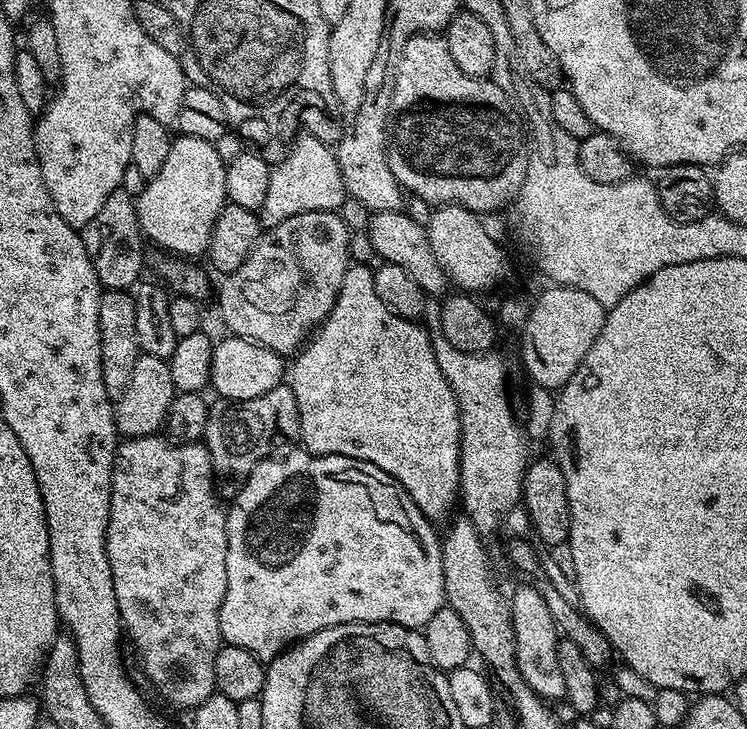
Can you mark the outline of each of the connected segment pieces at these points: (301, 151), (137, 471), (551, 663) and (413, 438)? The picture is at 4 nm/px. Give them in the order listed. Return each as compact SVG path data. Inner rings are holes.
M307 134L297 135L295 140L272 164L270 187L266 190L266 199L262 201L258 213L265 229L278 226L278 222L286 222L286 218L294 218L294 214L306 214L310 210L335 212L344 205L346 193L335 151L318 138Z
M160 434L121 439L112 463L106 550L120 622L153 686L170 703L187 710L194 710L216 691L214 658L222 647L220 611L226 598L228 513L212 493L212 476L212 459L203 443L174 444Z
M524 584L516 593L511 593L510 607L516 661L526 686L530 686L530 690L534 690L534 694L545 702L563 701L566 682L563 681L562 670L558 667L558 646L562 637L550 615L550 606L546 606L546 598L540 593L539 587L531 588Z
M353 263L342 278L340 293L330 314L324 319L324 323L320 325L315 335L299 349L298 355L291 361L290 387L298 402L299 443L307 451L313 452L315 456L345 456L378 466L378 470L390 474L403 486L406 494L410 494L410 498L418 506L418 510L422 510L427 520L439 522L439 520L449 519L448 511L451 510L452 503L454 505L457 503L460 491L460 411L458 402L454 398L454 390L450 390L450 382L446 382L442 370L438 370L429 329L424 329L420 324L422 323L415 319L400 317L388 309L375 290L375 271L371 267L368 269L364 264Z

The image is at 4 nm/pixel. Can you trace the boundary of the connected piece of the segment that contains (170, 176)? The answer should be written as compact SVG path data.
M177 135L171 143L166 162L136 196L140 231L167 253L200 258L207 253L214 222L228 198L226 166L211 140Z

